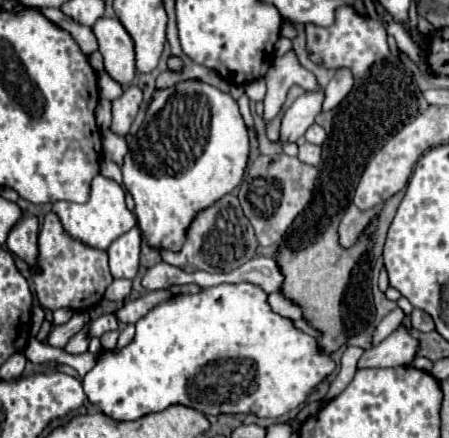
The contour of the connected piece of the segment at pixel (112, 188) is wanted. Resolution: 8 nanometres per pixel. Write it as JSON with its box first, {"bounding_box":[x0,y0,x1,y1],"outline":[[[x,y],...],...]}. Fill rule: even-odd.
{"bounding_box":[51,175,137,251],"outline":[[[97,175],[91,181],[91,191],[89,191],[87,203],[79,205],[79,203],[71,203],[71,201],[55,201],[51,211],[59,217],[63,229],[67,231],[69,237],[73,237],[73,239],[77,239],[77,241],[81,241],[93,249],[103,249],[103,251],[107,251],[109,245],[119,235],[127,233],[129,229],[133,229],[137,225],[135,215],[125,207],[123,187],[109,177],[103,177],[103,175]]]}

